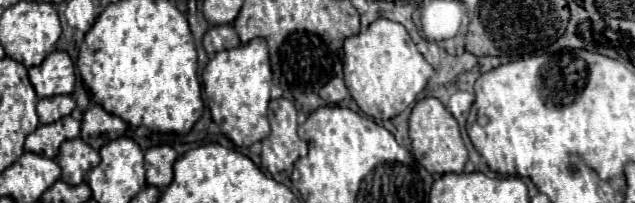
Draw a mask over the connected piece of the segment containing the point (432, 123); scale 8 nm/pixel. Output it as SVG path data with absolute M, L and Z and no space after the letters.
M422 98L416 102L410 114L410 140L412 140L412 154L414 158L430 172L430 174L460 174L468 160L468 150L460 136L458 122L454 116L444 108L438 98Z

